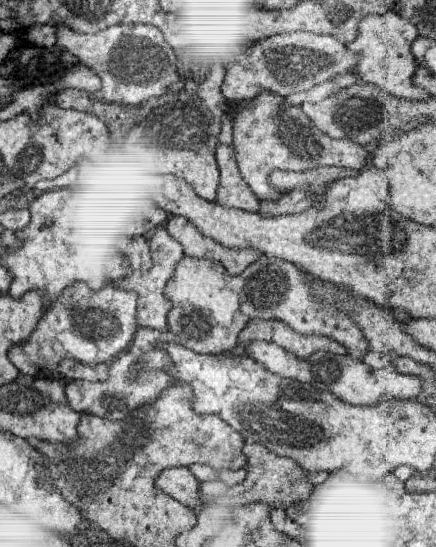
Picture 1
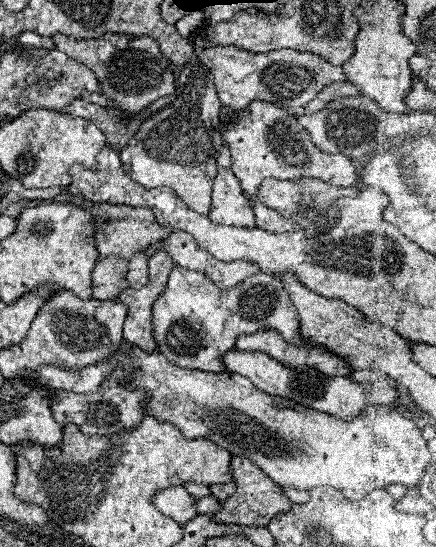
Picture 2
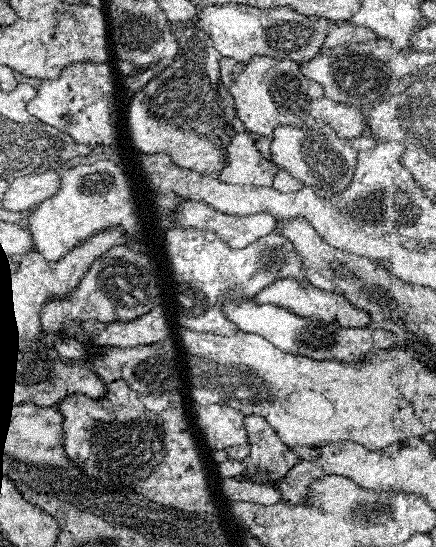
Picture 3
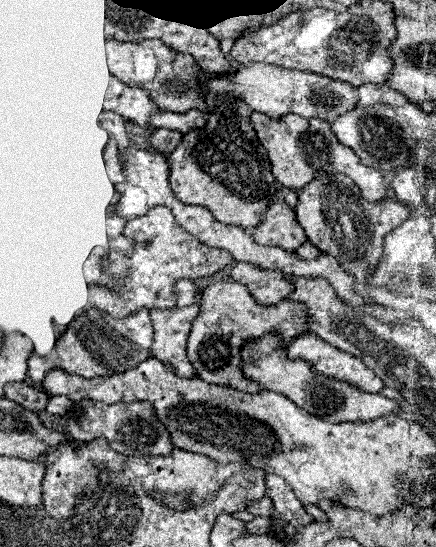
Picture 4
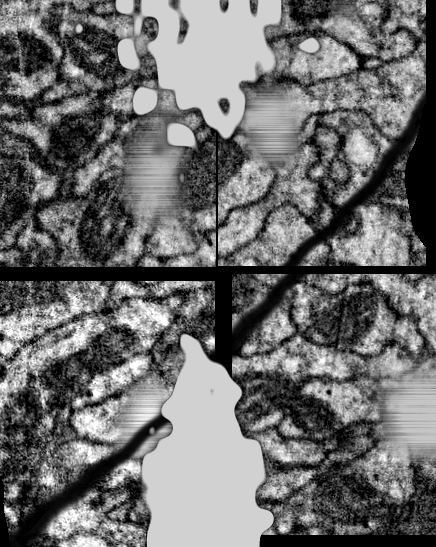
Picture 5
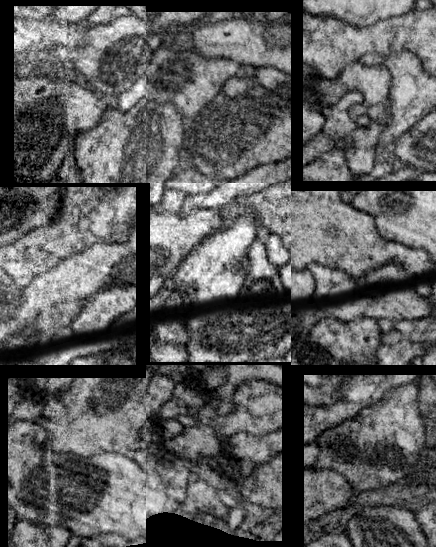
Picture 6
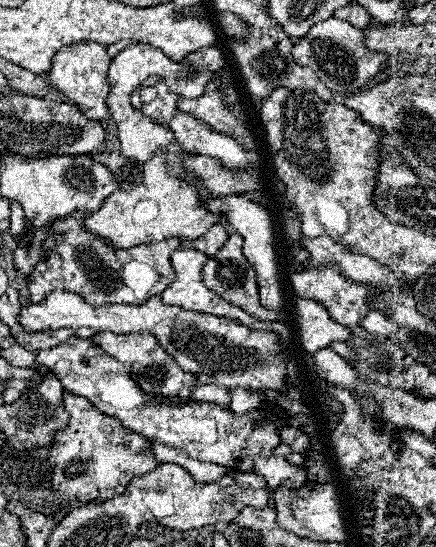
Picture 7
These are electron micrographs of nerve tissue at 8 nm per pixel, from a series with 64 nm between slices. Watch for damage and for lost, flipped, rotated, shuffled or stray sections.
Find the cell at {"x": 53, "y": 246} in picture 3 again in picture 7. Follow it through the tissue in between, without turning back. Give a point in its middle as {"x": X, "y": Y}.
{"x": 51, "y": 188}

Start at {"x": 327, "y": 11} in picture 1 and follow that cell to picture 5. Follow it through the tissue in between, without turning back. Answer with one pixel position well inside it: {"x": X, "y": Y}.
{"x": 104, "y": 52}

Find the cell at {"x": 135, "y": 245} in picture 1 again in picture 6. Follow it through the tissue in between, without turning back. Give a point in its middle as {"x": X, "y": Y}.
{"x": 276, "y": 253}

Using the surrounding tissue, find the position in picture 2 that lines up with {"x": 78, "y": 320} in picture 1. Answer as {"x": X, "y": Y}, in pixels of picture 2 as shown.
{"x": 68, "y": 330}

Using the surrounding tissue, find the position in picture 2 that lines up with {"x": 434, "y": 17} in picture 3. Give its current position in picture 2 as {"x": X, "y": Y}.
{"x": 421, "y": 71}

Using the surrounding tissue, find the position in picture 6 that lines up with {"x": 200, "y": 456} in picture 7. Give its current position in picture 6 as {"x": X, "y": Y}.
{"x": 258, "y": 434}

